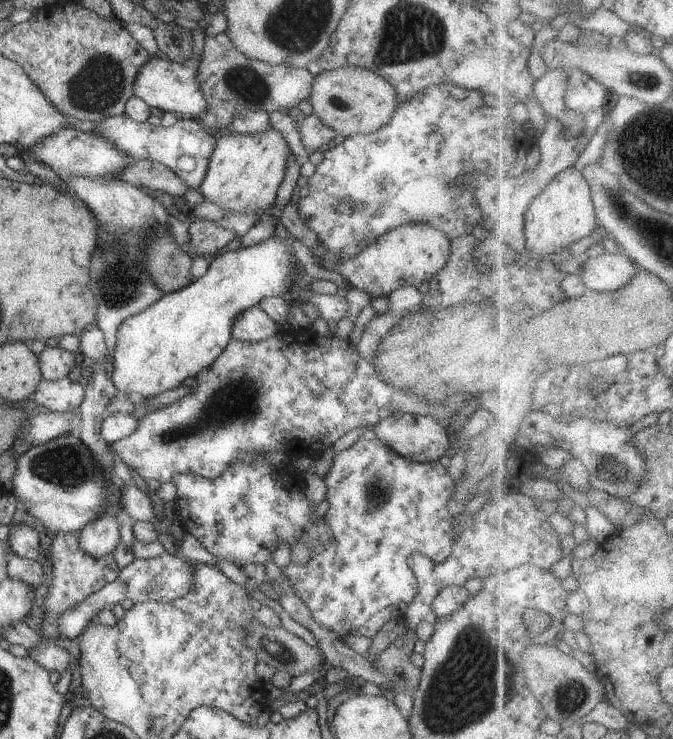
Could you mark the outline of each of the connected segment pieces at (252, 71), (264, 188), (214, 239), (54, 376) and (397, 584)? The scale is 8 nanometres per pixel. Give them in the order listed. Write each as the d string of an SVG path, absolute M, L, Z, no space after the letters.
M225 32L212 38L206 37L196 80L200 84L200 92L209 103L209 110L195 118L211 129L230 129L234 114L246 108L264 110L268 114L290 110L302 100L310 98L314 77L307 69L272 65L246 58L238 52Z
M272 125L266 132L254 136L236 134L230 130L216 139L216 148L210 156L206 176L196 189L206 202L230 212L258 214L272 210L291 155L284 135L276 132Z
M195 220L189 223L188 233L190 240L181 245L191 257L204 258L206 254L215 254L236 238L234 232L224 230L208 220Z
M60 346L46 347L37 357L43 380L52 381L68 377L80 359L79 354L72 353Z
M376 438L372 440L356 440L348 449L337 452L333 458L330 471L323 479L327 486L327 500L330 503L330 507L323 518L326 520L326 524L330 526L330 530L332 530L332 540L326 544L324 550L311 552L310 560L308 560L306 564L294 564L294 562L290 561L290 564L288 564L286 568L279 569L275 571L275 573L284 574L284 576L290 580L296 595L308 606L308 610L312 612L314 620L316 620L320 626L330 628L330 630L336 632L340 638L350 634L373 638L385 624L388 624L388 622L393 624L397 618L402 618L408 606L410 606L410 603L418 596L418 580L416 580L415 574L411 571L408 564L406 564L406 558L408 558L412 552L418 552L427 556L427 558L434 563L442 563L451 554L453 543L452 535L454 532L452 530L453 520L451 519L451 511L447 504L448 500L452 498L452 492L456 492L455 481L450 478L446 467L441 466L439 462L417 463L406 460L406 458L396 454L392 448L388 448L386 444Z

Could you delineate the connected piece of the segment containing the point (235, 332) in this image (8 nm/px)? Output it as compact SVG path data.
M259 306L244 310L232 324L232 339L239 341L262 341L277 332L277 324Z

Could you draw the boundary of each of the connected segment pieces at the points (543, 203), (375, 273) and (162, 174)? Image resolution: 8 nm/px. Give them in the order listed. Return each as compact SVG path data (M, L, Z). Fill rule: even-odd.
M572 167L558 174L527 212L527 247L544 258L551 254L559 257L567 248L572 249L582 239L600 232L595 194L588 185L587 176L578 168Z
M426 223L403 224L386 232L348 260L320 260L322 267L338 272L348 284L358 290L368 292L371 298L386 296L398 286L420 287L422 282L430 281L433 276L446 266L451 255L449 238L437 228Z
M138 160L130 164L124 172L114 176L116 180L128 182L132 186L142 188L152 188L152 190L162 190L171 198L175 196L183 197L190 188L184 180L180 180L173 170L163 164L150 162L150 160Z

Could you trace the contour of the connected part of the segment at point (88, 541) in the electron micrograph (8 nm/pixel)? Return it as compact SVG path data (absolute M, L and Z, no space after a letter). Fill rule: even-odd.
M112 504L100 518L89 522L80 531L80 548L92 558L104 558L116 550L120 542L117 513Z

